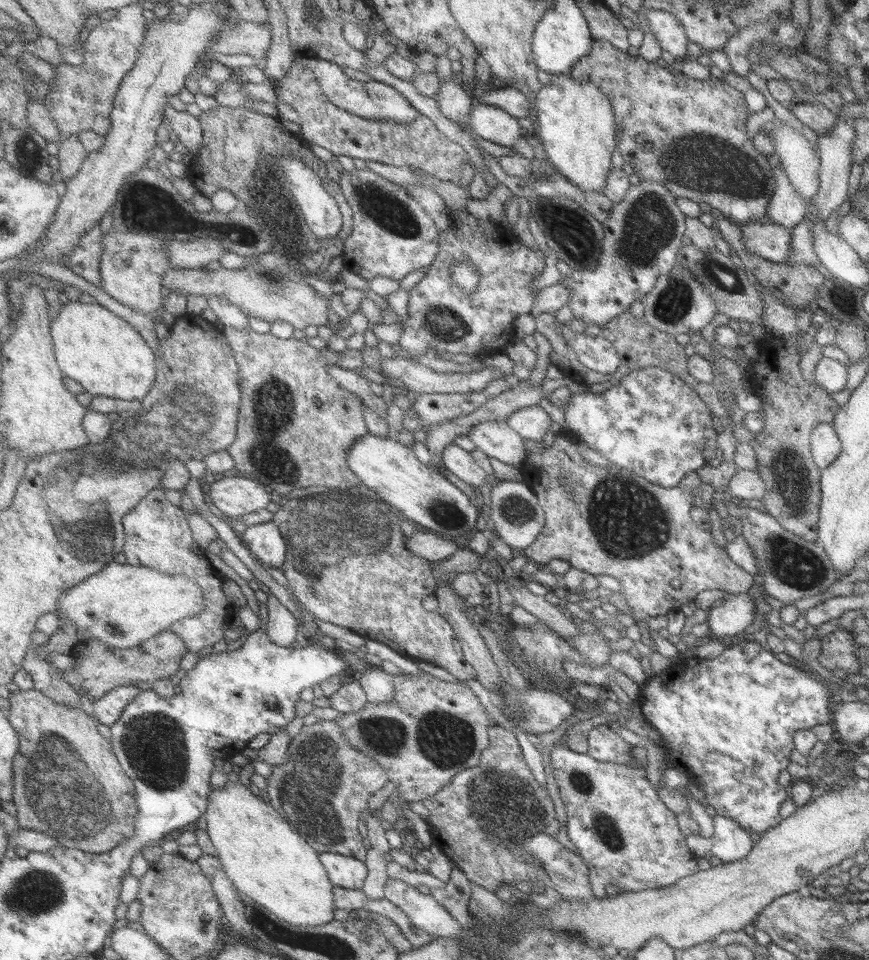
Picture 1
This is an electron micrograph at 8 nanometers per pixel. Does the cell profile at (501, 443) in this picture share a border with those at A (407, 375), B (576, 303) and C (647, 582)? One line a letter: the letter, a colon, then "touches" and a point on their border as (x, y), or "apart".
A: apart
B: apart
C: touches (525, 454)

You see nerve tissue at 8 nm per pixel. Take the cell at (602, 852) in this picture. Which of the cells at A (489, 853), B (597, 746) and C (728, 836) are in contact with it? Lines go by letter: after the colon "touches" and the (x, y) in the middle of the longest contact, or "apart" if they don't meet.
A: touches (590, 872)
B: touches (606, 761)
C: touches (688, 849)

